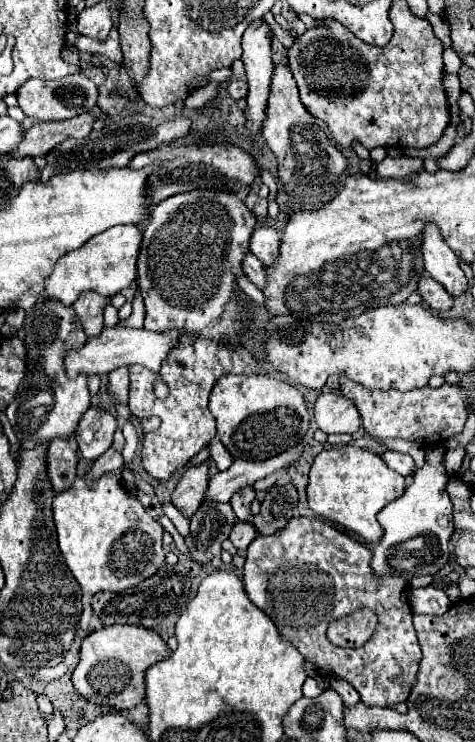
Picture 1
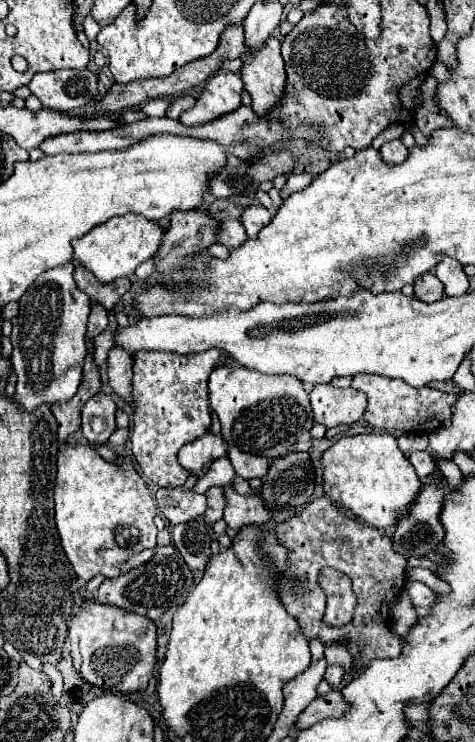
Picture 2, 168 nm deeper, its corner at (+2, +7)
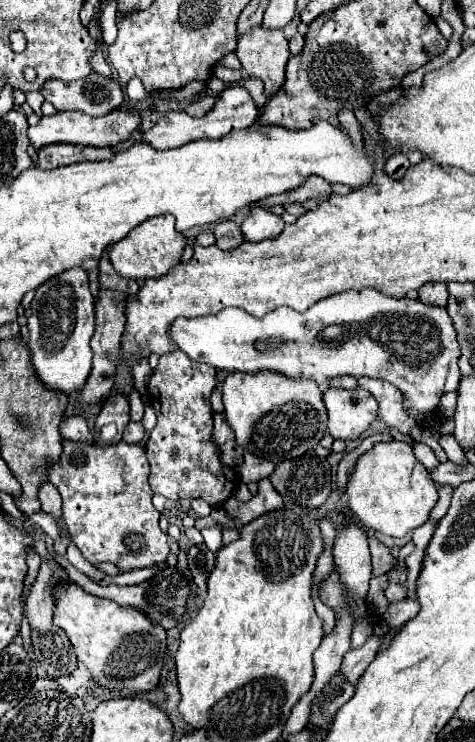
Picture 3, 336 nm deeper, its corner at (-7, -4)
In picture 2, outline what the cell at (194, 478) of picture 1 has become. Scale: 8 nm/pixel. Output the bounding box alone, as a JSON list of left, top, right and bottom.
[177,431,227,477]

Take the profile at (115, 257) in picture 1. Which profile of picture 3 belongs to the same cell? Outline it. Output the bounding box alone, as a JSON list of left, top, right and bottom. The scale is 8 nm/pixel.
[106,216,186,282]

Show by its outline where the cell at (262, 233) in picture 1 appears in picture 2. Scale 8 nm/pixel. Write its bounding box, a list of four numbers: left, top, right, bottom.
[241,205,271,239]

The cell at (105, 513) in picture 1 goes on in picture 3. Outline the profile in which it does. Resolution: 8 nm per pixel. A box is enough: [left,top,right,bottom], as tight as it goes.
[50,440,170,572]

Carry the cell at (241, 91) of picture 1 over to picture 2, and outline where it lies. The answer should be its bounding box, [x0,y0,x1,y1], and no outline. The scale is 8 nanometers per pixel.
[179,73,243,127]

